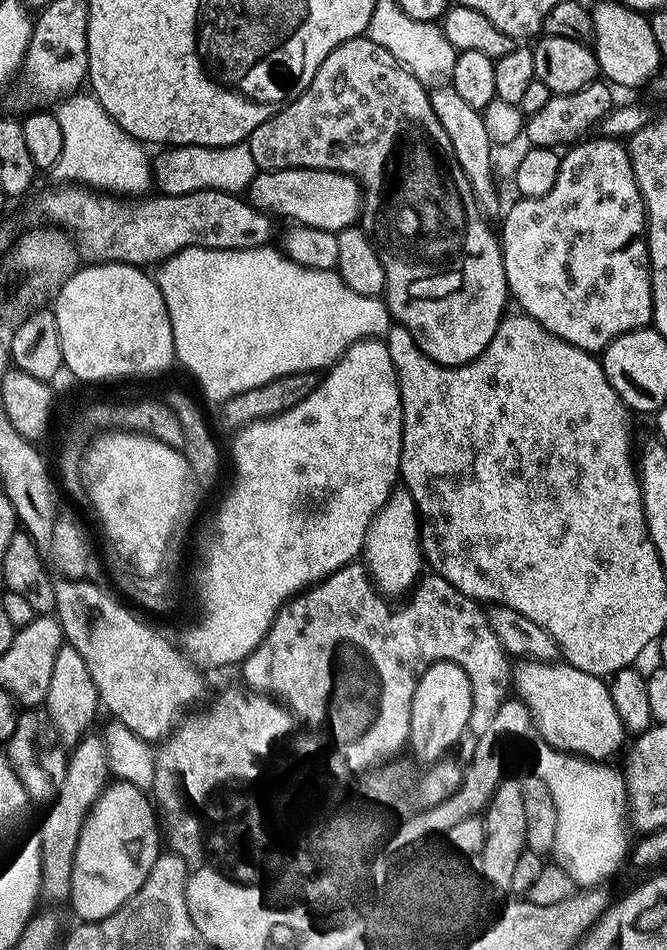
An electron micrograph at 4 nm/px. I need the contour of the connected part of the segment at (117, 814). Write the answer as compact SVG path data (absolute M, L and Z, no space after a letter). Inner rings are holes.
M113 779L104 785L100 797L96 799L88 817L84 819L82 832L74 842L74 866L72 867L72 892L70 907L84 922L104 920L114 914L148 880L158 853L162 848L162 832L158 827L158 812L145 789L128 781Z

